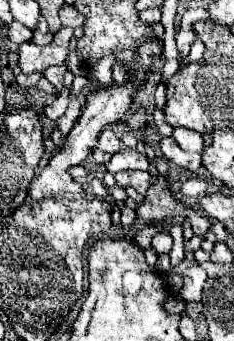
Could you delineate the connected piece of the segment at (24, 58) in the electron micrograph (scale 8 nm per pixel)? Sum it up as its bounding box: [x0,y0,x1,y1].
[18,27,74,74]

